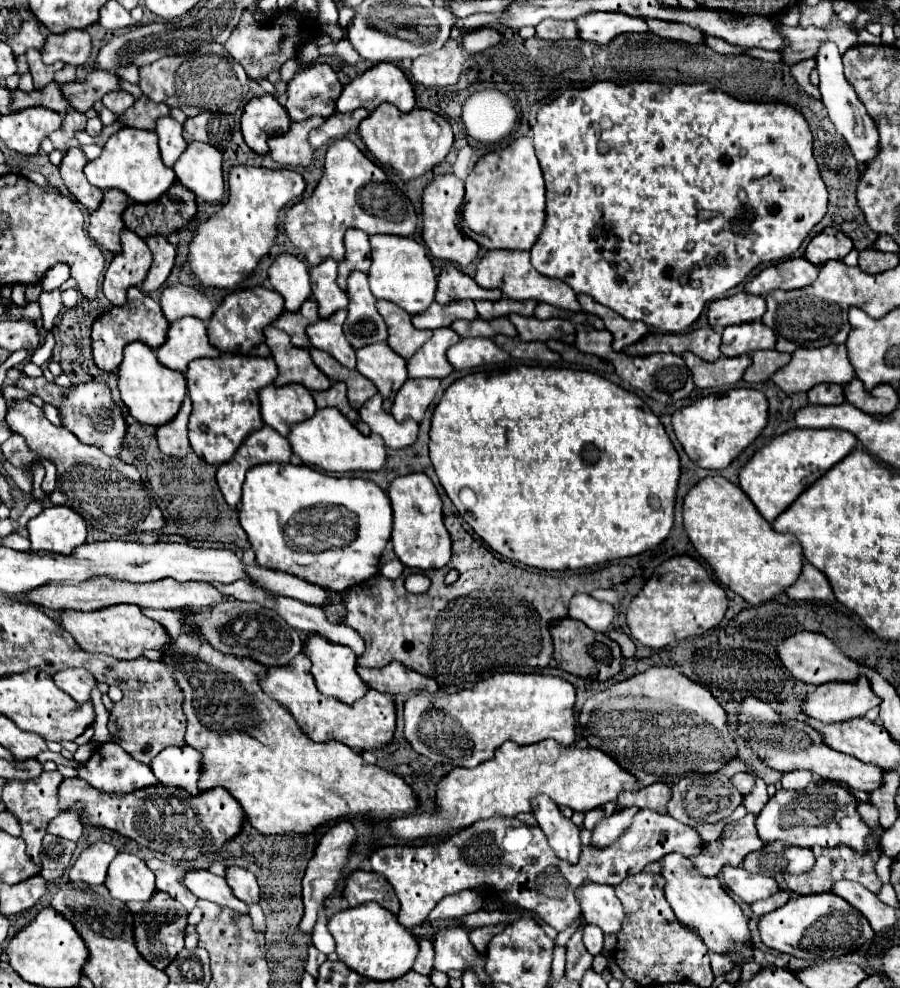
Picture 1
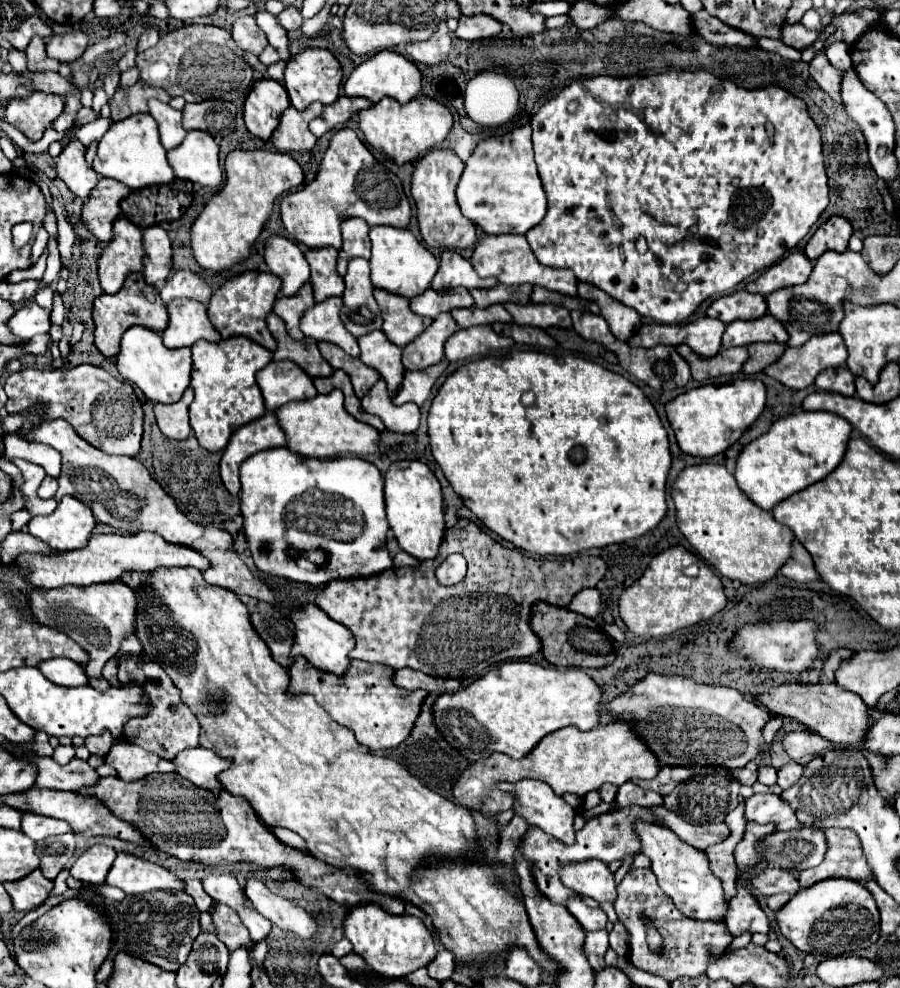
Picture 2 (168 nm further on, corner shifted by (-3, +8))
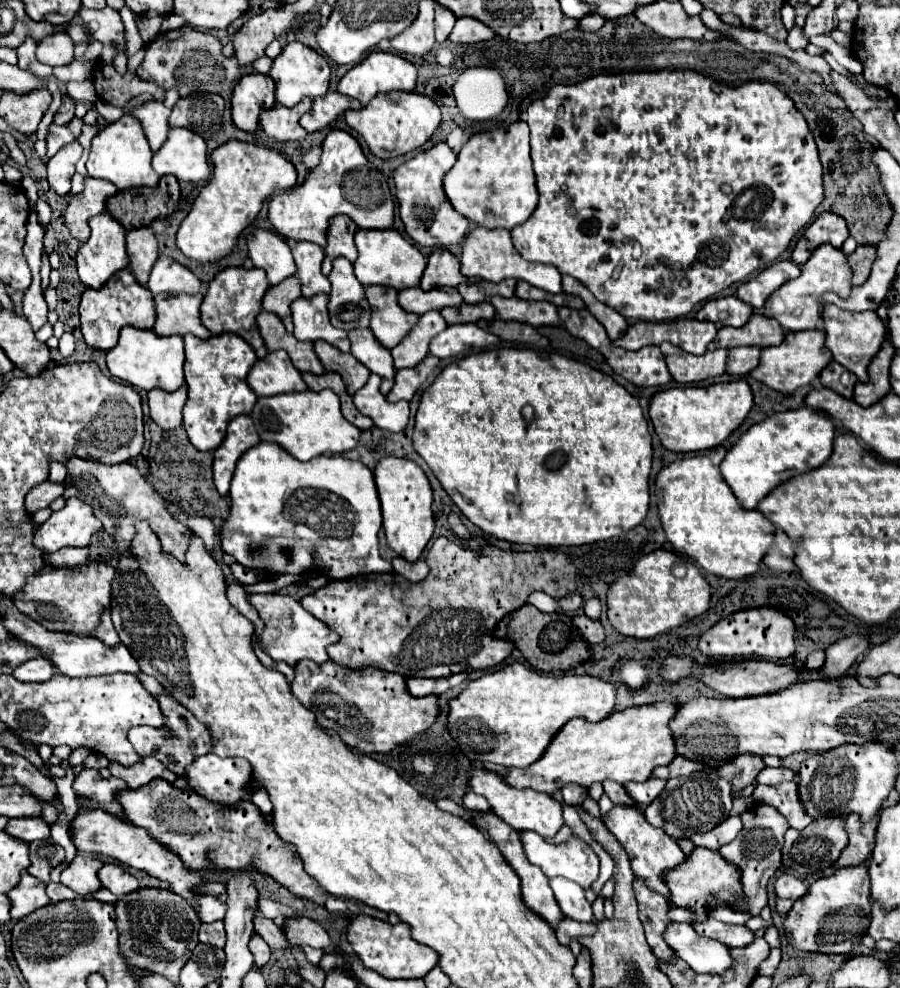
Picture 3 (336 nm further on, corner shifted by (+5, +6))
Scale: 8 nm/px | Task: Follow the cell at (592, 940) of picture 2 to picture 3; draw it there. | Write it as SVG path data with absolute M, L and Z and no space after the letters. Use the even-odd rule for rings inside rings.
M563 917L557 929L557 941L563 945L569 945L571 939L581 935L593 935L593 933L595 933L595 923L579 923L571 917Z

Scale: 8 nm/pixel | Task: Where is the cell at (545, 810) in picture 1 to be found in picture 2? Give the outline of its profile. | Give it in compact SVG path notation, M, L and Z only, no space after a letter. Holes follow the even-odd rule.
M523 779L519 783L499 783L499 789L515 793L517 803L515 803L513 809L519 815L523 815L529 821L529 825L537 825L547 835L563 841L565 845L573 845L575 843L573 821L575 821L577 811L571 805L567 805L559 795L555 795L555 791L551 791L551 787L547 787L547 783L539 783L539 781L533 781L533 779Z

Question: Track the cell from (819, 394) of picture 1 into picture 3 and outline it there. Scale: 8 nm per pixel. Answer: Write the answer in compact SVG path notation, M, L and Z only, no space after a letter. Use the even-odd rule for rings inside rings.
M831 361L831 363L821 371L819 379L821 379L821 385L823 385L823 387L829 387L829 389L841 393L843 397L851 399L851 397L853 397L853 387L855 387L855 383L857 383L857 377L851 375L851 389L849 389L849 387L845 387L845 385L841 383L841 375L843 375L843 373L845 373L845 367L839 365L839 363L835 363L835 361Z

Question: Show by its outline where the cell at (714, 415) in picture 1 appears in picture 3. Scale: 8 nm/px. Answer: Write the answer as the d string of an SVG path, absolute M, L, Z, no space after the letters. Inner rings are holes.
M747 381L715 383L709 387L675 387L659 391L649 401L649 417L661 445L677 453L695 453L723 443L747 417L753 407L753 393Z

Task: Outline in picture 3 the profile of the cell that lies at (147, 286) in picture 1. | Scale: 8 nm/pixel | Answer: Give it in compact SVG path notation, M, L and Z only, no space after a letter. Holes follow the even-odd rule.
M151 227L131 229L127 233L127 253L129 253L131 273L141 285L145 285L149 279L151 267L157 261L157 239Z

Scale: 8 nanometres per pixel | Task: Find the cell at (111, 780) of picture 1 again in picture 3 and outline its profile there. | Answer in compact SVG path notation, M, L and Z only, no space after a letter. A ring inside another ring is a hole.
M145 757L141 763L131 765L131 767L123 767L119 763L111 763L109 771L111 771L113 777L123 779L131 789L139 789L139 787L147 785L153 779L165 779L169 783L175 783L175 779L177 779L177 775L171 773L167 769L167 765L163 765L155 757Z

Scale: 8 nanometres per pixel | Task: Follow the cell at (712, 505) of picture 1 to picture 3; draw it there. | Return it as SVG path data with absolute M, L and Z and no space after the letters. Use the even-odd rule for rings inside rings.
M695 455L669 463L659 471L655 487L663 493L663 505L658 506L661 527L677 553L719 577L743 579L757 573L763 555L773 543L775 527L757 509L747 511L739 505L719 467L709 457Z

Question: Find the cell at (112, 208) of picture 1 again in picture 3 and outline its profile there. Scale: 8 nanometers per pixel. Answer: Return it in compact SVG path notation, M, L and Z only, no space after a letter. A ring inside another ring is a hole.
M85 179L85 187L81 193L73 195L69 207L65 211L65 225L69 227L71 235L79 241L87 241L91 229L87 225L89 217L95 217L105 211L107 197L115 195L117 187L103 179Z

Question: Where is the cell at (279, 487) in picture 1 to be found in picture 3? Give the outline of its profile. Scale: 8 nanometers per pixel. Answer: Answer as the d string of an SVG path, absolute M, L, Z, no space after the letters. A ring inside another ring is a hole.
M261 441L237 461L229 499L231 513L221 529L221 549L223 553L233 555L243 567L281 575L319 571L333 579L393 571L391 563L383 561L379 555L377 533L381 529L381 505L373 473L361 461L315 457L315 461L301 463L289 453L283 453L279 445Z

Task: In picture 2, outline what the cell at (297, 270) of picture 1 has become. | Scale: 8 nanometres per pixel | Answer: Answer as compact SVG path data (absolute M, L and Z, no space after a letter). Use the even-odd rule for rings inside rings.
M271 237L265 245L265 263L269 265L271 273L277 275L283 281L281 293L285 297L295 295L303 283L309 281L309 263L305 261L305 255L293 243L285 237Z

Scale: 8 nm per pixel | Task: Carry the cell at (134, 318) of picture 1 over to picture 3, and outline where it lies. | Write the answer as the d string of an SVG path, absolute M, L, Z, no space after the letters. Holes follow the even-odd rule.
M129 269L115 273L107 285L101 289L87 289L81 297L81 333L89 347L109 351L117 343L117 335L123 327L131 325L137 329L153 329L155 323L155 303L151 291L139 285Z

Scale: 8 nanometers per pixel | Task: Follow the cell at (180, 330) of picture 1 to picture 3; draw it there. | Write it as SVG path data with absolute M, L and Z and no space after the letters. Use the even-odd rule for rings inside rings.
M155 295L155 311L157 321L153 331L157 335L187 335L193 333L201 339L211 337L209 329L203 327L199 319L199 305L203 295Z

